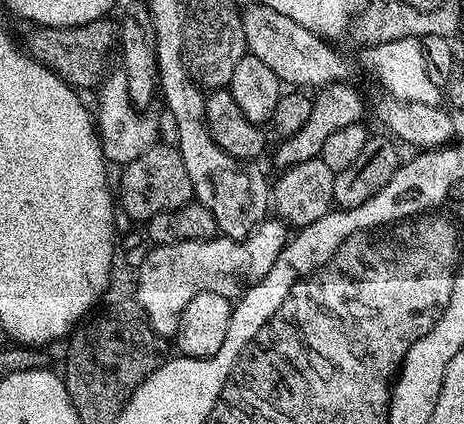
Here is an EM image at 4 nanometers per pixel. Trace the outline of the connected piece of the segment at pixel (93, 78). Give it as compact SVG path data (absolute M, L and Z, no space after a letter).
M103 17L75 27L35 26L26 43L24 39L24 50L36 62L43 63L49 71L56 73L56 77L63 79L69 87L94 89L101 84L107 74L106 58L112 54L112 48L108 46L109 23L111 20Z

